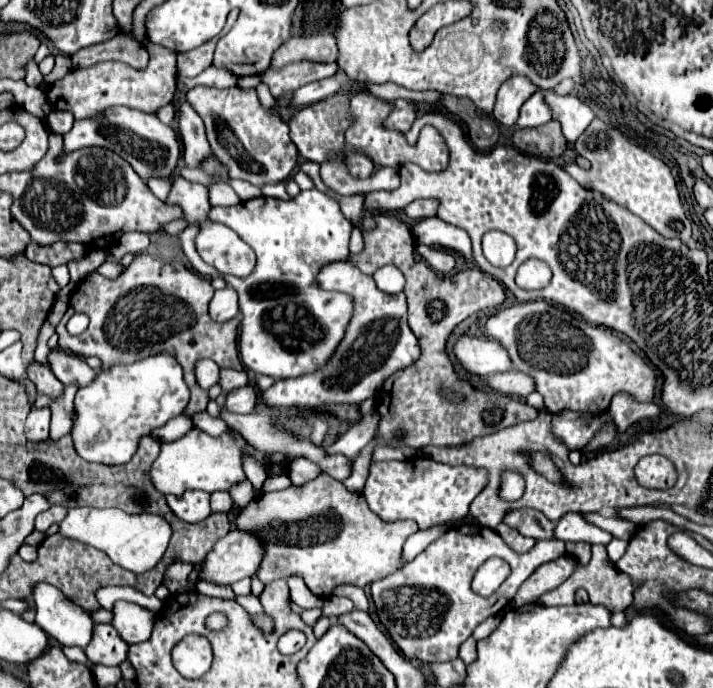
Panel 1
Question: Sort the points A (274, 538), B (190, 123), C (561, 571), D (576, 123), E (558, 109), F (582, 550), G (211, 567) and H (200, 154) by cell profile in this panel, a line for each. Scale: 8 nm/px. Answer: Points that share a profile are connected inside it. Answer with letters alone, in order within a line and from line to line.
A
B H
C
D E
F
G

